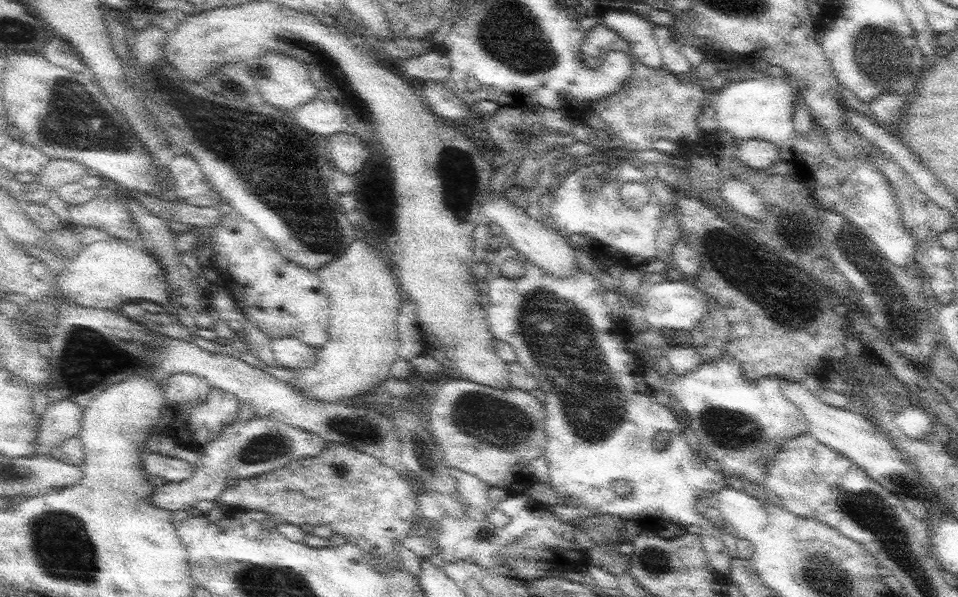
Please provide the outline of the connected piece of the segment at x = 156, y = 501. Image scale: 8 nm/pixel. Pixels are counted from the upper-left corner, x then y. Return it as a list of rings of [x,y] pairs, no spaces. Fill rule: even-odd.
[[[255,417],[246,422],[239,419],[226,427],[216,441],[201,451],[193,475],[177,483],[157,482],[152,493],[152,504],[164,510],[194,511],[200,501],[214,501],[224,493],[228,482],[260,476],[276,471],[290,462],[320,456],[327,443],[312,432],[293,425],[276,422],[268,417]]]

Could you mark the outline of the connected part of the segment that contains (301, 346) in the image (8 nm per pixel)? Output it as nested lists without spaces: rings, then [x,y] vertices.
[[[296,337],[271,339],[271,347],[280,366],[293,370],[310,368],[318,359],[313,348]]]

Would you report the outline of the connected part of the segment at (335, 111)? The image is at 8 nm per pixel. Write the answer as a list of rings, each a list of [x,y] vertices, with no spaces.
[[[322,90],[312,100],[294,112],[296,122],[316,134],[332,136],[347,127],[346,117],[336,100],[332,100],[331,90]]]

